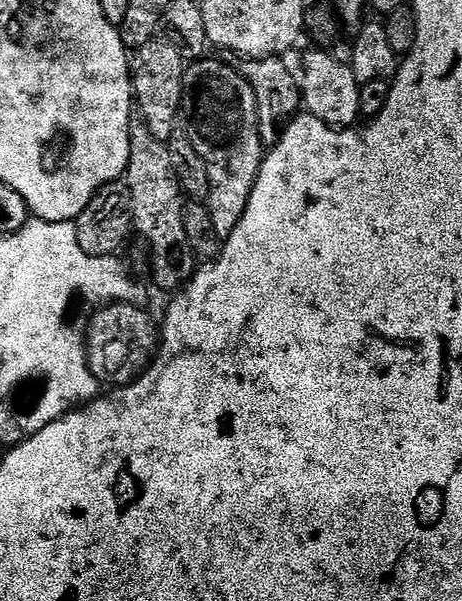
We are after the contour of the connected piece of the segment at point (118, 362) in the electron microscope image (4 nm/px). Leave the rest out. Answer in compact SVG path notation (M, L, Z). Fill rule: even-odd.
M107 304L99 307L98 312L90 320L90 325L84 328L84 343L86 346L86 361L96 379L106 386L125 386L138 379L151 364L155 363L156 353L160 348L160 328L145 312L145 307L136 304Z

